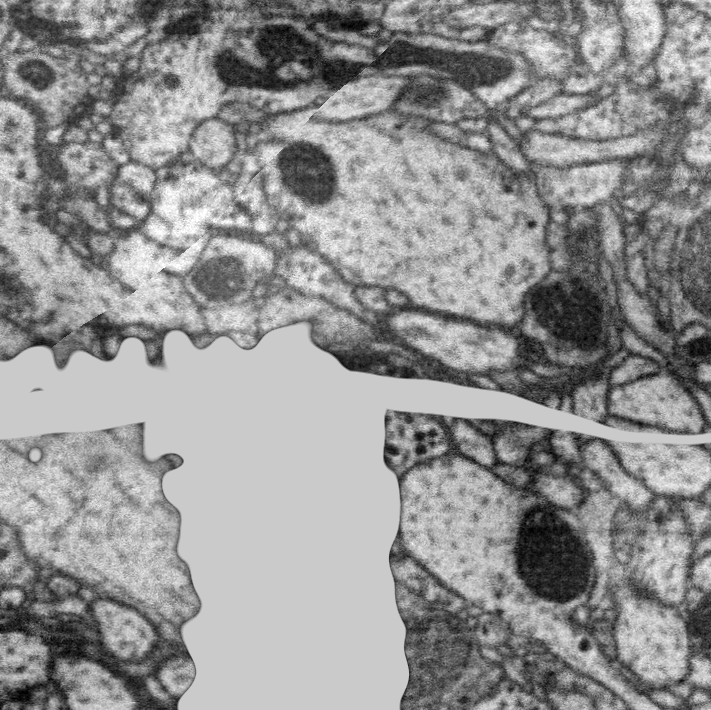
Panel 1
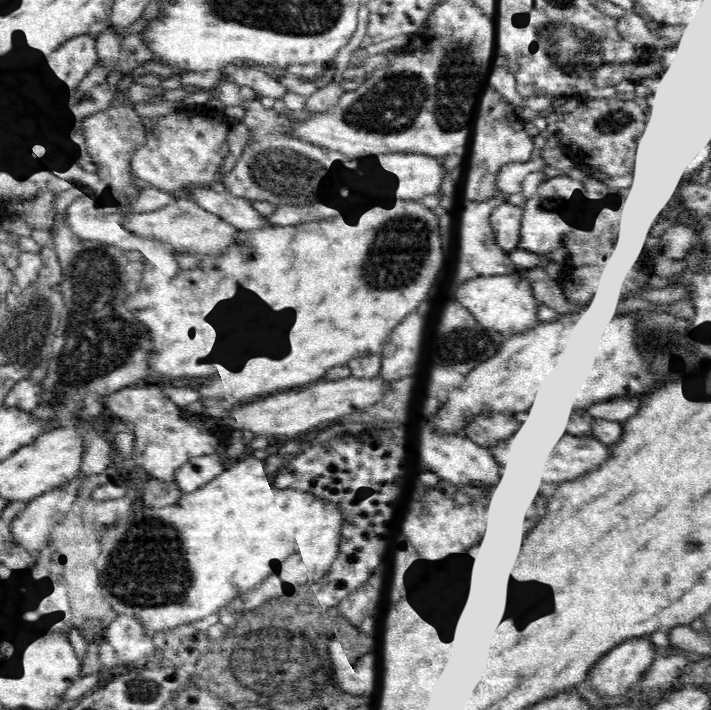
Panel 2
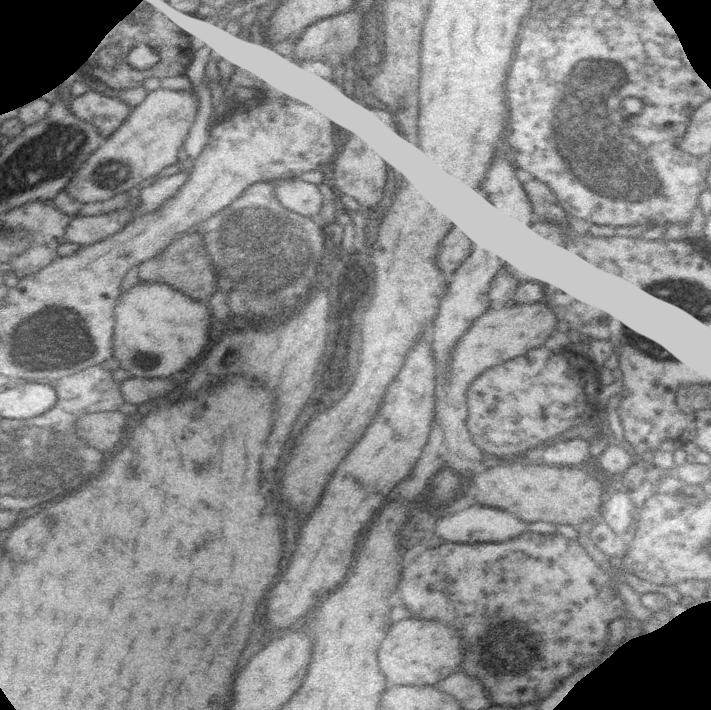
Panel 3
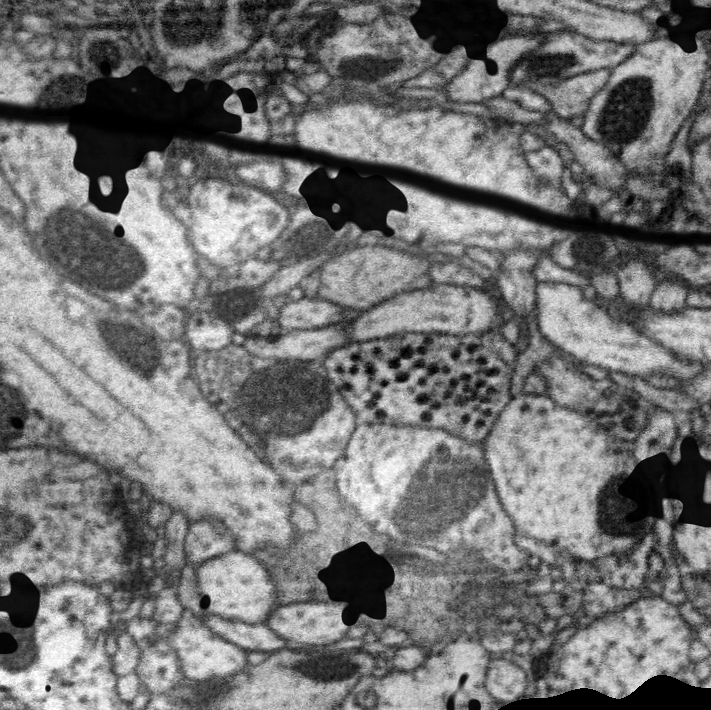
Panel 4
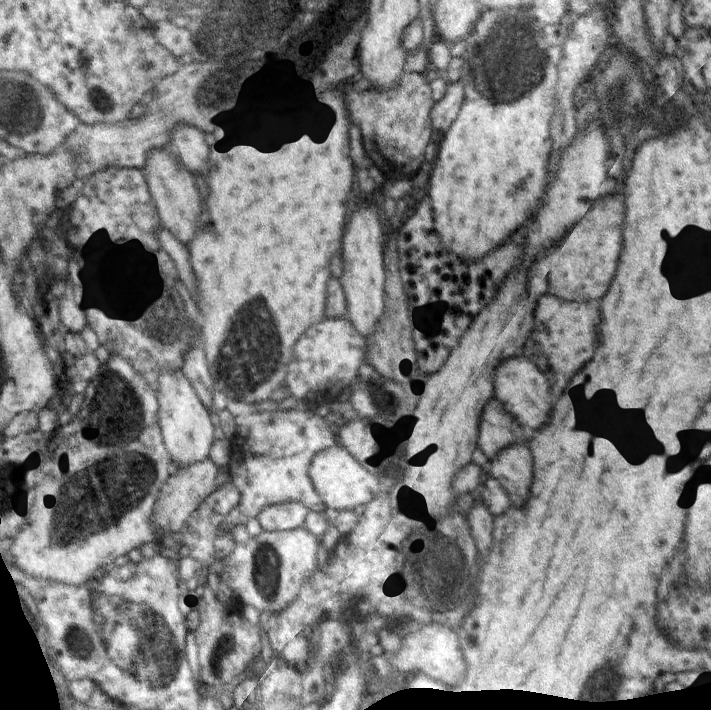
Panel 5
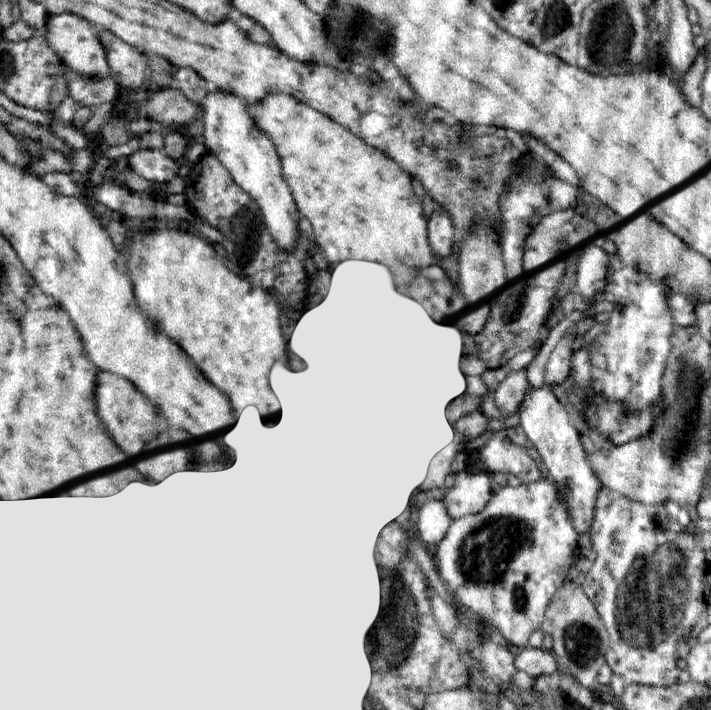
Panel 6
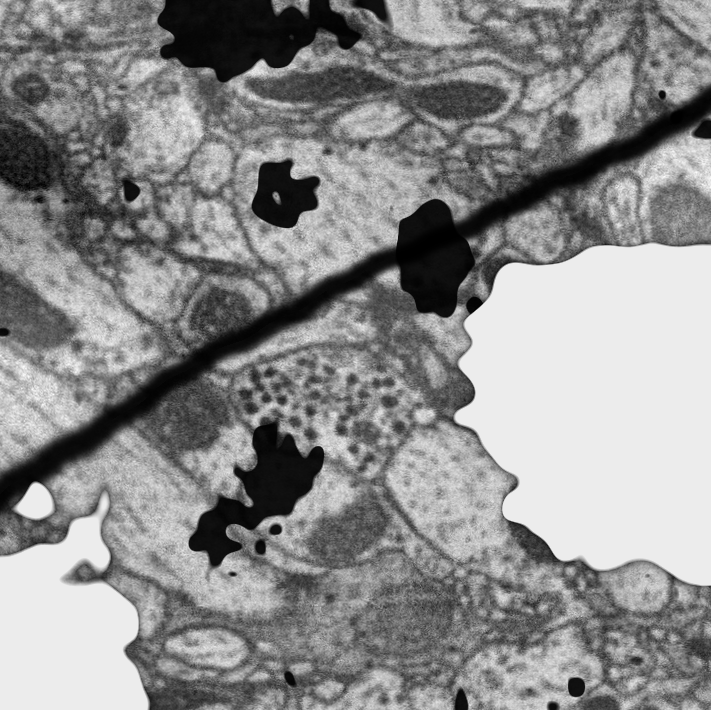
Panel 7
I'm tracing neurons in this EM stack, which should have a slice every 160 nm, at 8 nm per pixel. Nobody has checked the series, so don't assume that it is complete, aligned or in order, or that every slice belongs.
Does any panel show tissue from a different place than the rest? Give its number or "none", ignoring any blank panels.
3

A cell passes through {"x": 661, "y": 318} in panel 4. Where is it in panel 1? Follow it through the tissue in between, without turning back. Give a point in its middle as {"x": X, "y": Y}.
{"x": 662, "y": 401}

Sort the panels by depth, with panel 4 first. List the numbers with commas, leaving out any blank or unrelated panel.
4, 7, 1, 2, 5, 6

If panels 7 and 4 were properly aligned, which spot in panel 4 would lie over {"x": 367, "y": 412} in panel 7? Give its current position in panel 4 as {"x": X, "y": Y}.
{"x": 455, "y": 390}

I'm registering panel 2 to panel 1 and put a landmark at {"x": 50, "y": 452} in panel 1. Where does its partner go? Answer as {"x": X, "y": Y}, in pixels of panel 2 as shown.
{"x": 673, "y": 494}

